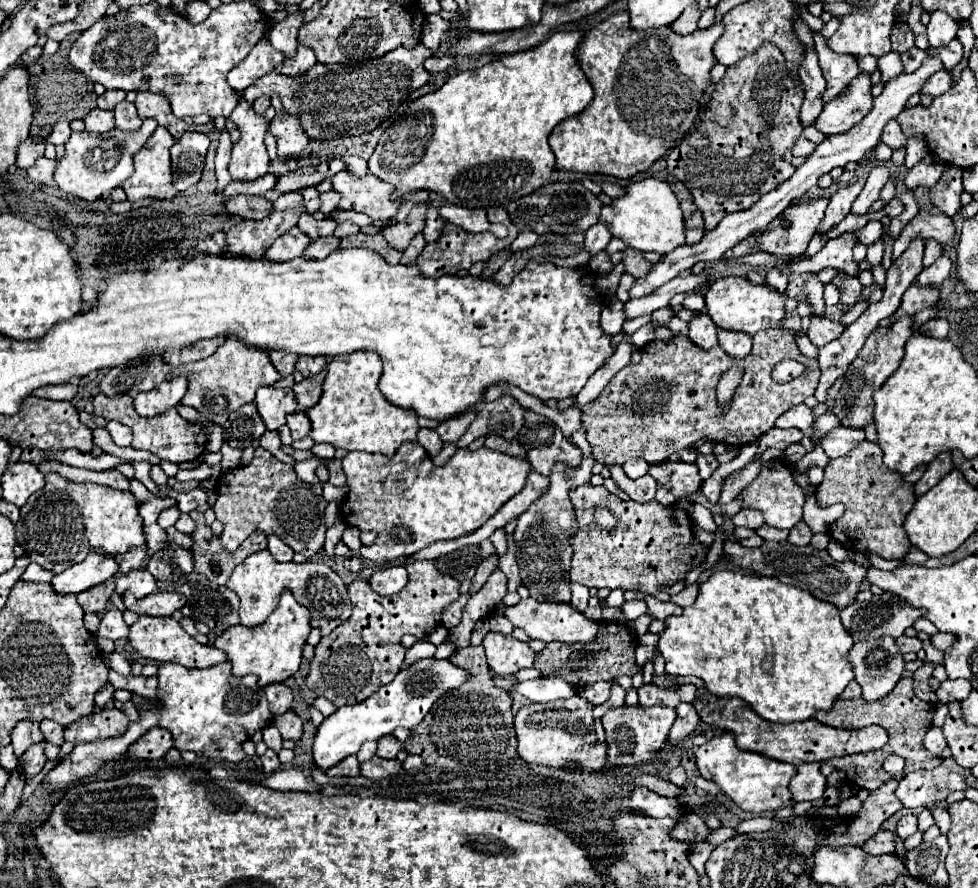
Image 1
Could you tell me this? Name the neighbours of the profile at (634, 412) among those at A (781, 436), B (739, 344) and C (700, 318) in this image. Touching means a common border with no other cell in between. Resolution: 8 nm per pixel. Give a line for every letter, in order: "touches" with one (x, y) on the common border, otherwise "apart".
A: touches (764, 433)
B: touches (735, 357)
C: touches (699, 345)

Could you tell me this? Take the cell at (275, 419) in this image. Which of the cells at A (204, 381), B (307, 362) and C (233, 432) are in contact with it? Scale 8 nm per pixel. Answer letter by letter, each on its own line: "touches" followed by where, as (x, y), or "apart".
A: touches (258, 388)
B: apart
C: touches (260, 415)

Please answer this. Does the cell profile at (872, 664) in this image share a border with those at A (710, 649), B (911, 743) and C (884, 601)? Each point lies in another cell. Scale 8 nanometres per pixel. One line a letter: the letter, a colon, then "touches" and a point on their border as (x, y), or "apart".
A: touches (849, 663)
B: touches (884, 696)
C: touches (875, 637)

